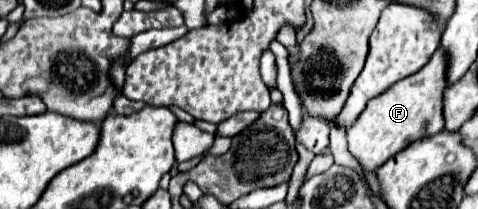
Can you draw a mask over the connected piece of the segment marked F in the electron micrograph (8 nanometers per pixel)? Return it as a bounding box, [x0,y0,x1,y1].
[347,47,449,171]

